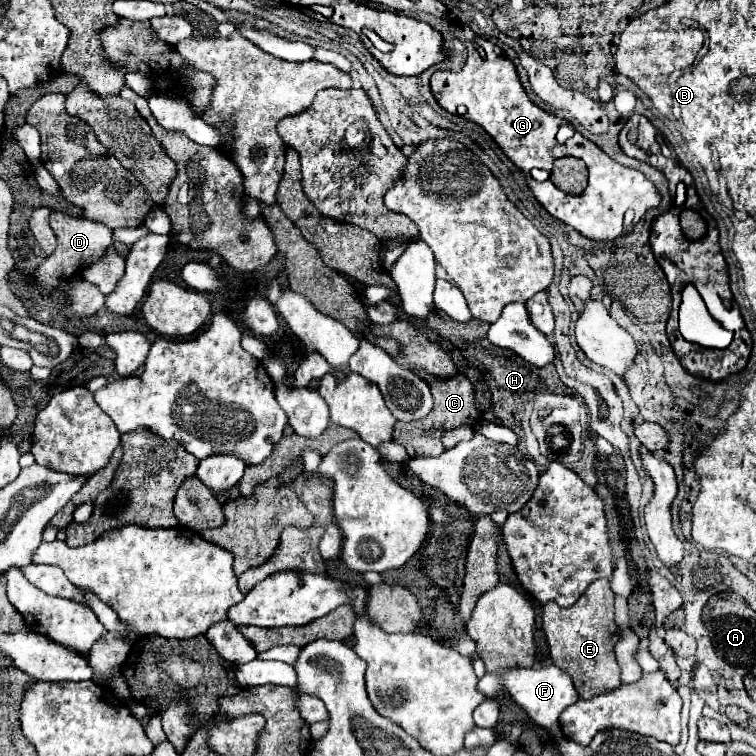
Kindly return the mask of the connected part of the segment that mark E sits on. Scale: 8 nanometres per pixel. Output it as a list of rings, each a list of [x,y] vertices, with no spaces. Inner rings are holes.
[[[600,578],[590,584],[580,600],[570,608],[560,608],[554,602],[546,602],[542,606],[542,628],[548,640],[550,660],[574,680],[574,688],[584,700],[620,686],[620,668],[614,654],[614,646],[620,636],[618,626],[614,624],[612,604],[614,592],[610,590],[608,580]]]

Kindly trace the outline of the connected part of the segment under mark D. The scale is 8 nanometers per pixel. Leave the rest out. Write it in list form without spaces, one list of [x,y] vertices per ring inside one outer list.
[[[52,212],[50,226],[58,238],[58,246],[56,246],[54,254],[48,256],[40,264],[38,272],[34,274],[34,282],[44,288],[56,288],[62,278],[70,278],[70,276],[82,272],[88,264],[94,264],[96,260],[100,260],[100,256],[104,256],[108,246],[112,246],[112,230],[100,222],[92,222],[86,218],[72,218],[62,212]]]

